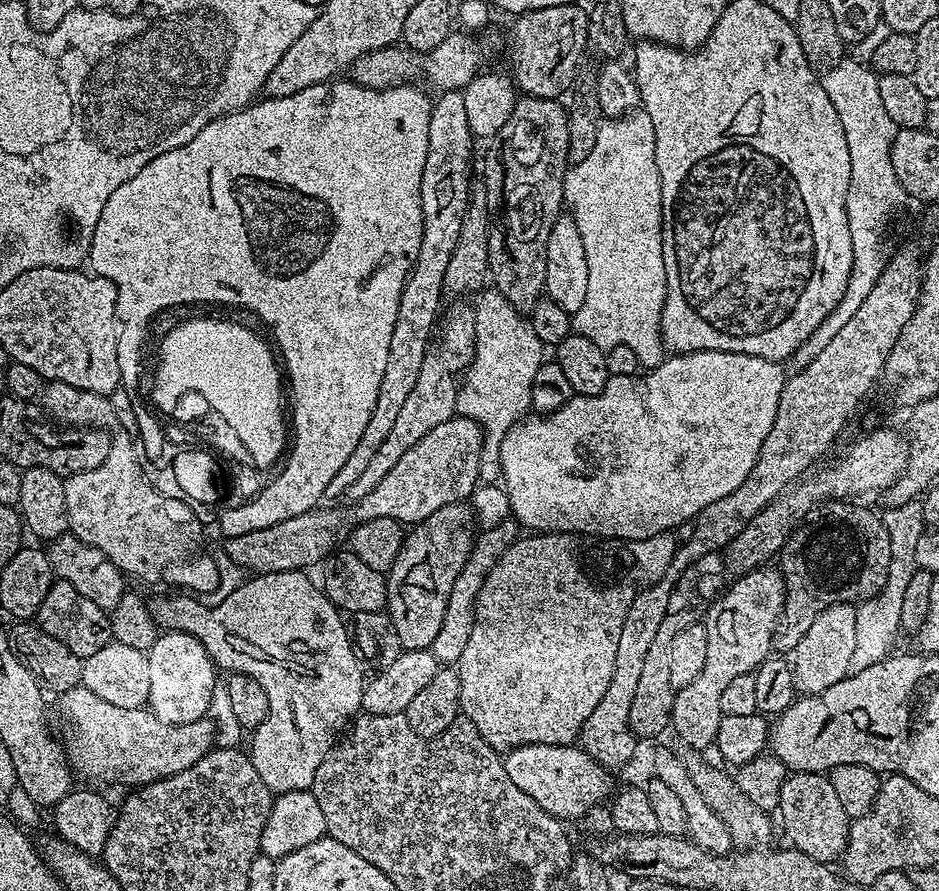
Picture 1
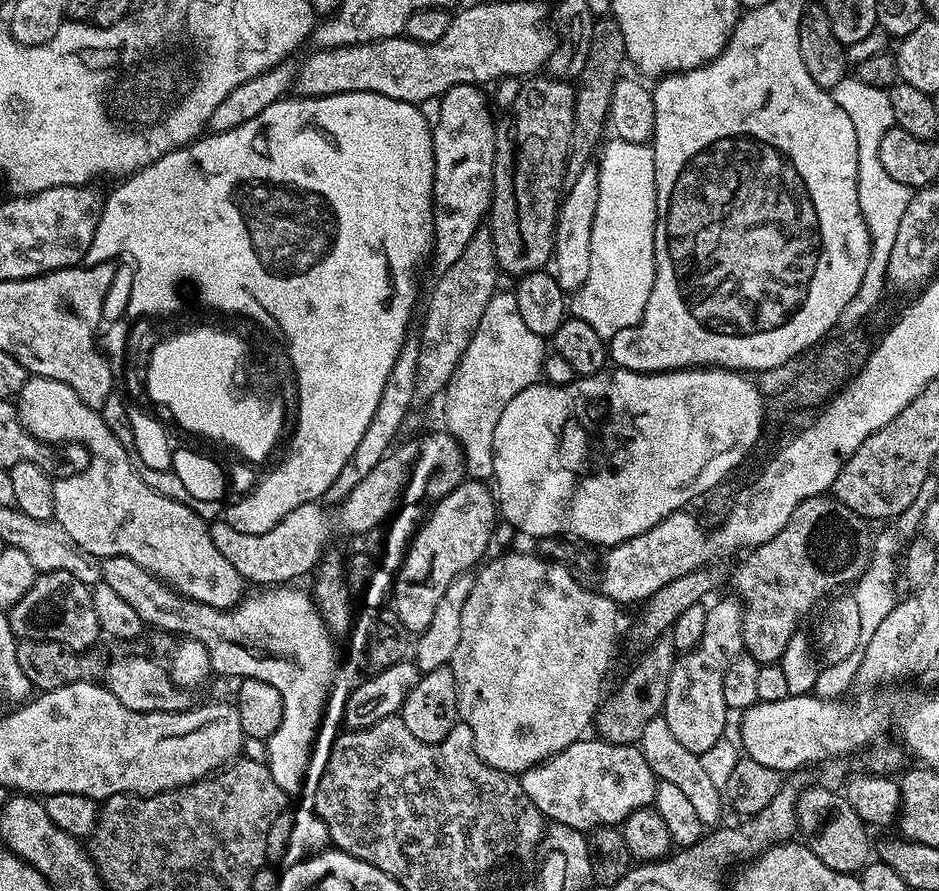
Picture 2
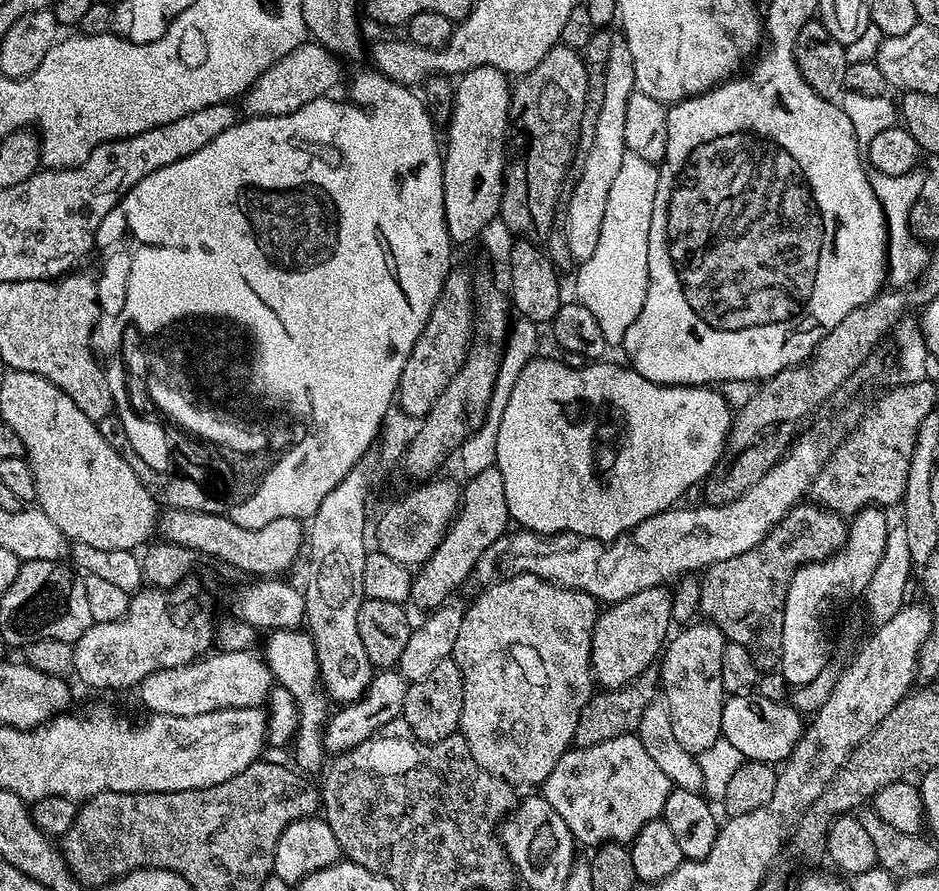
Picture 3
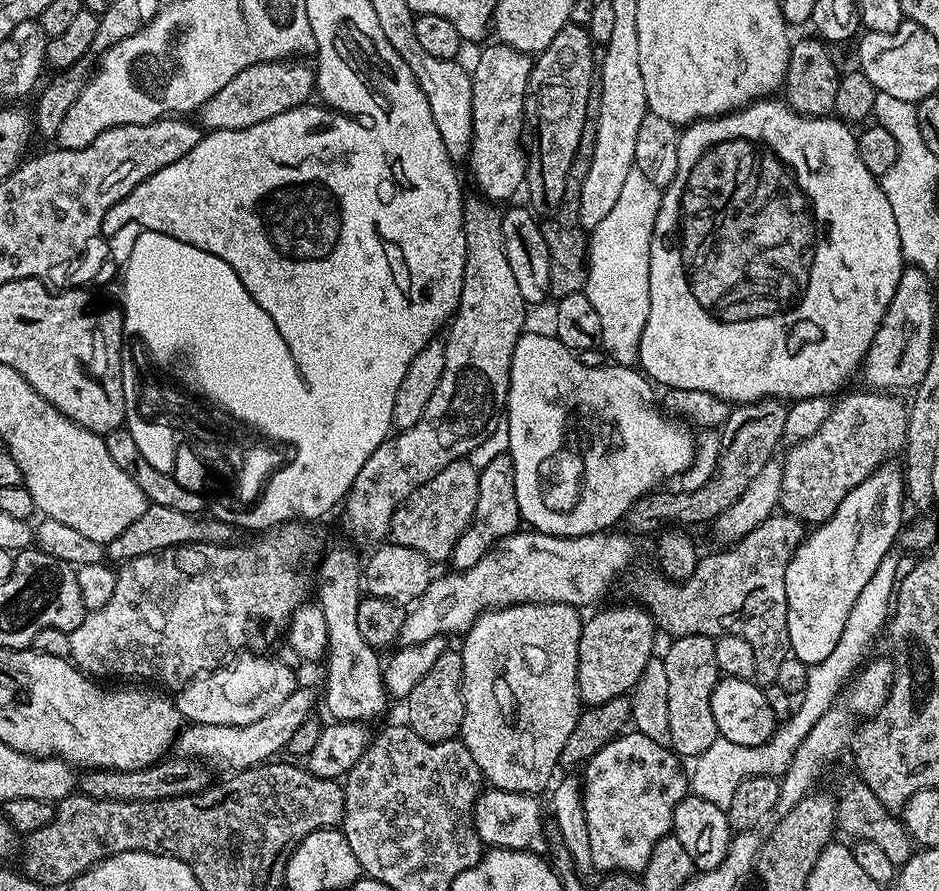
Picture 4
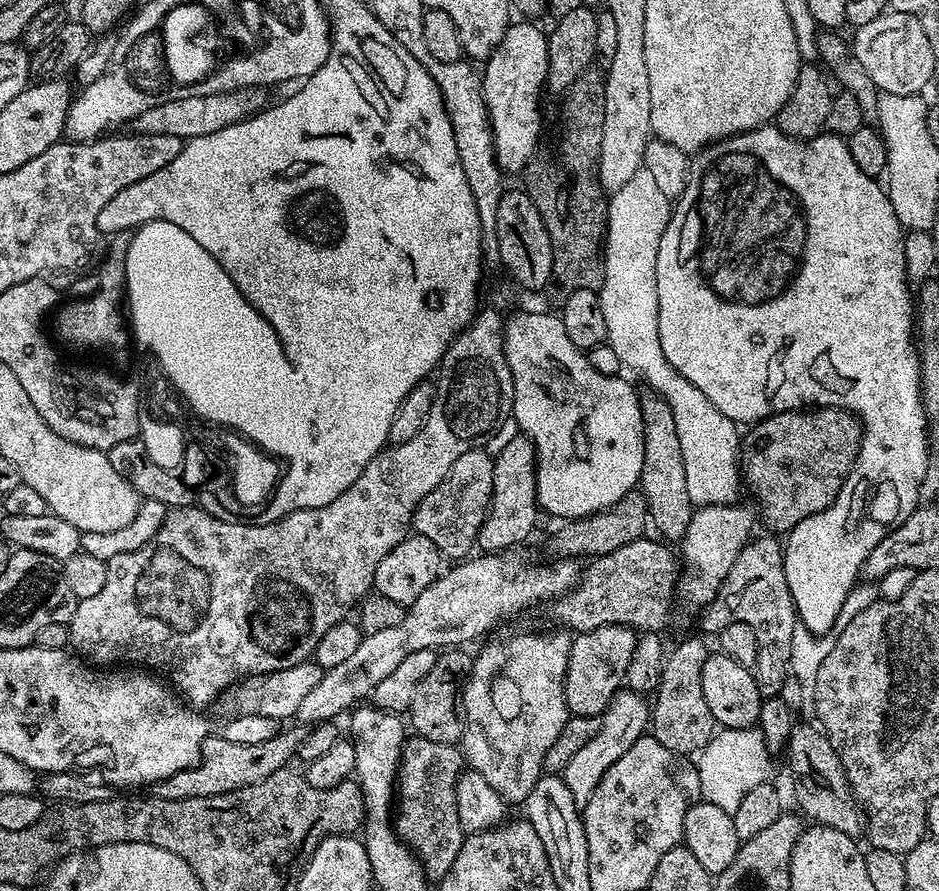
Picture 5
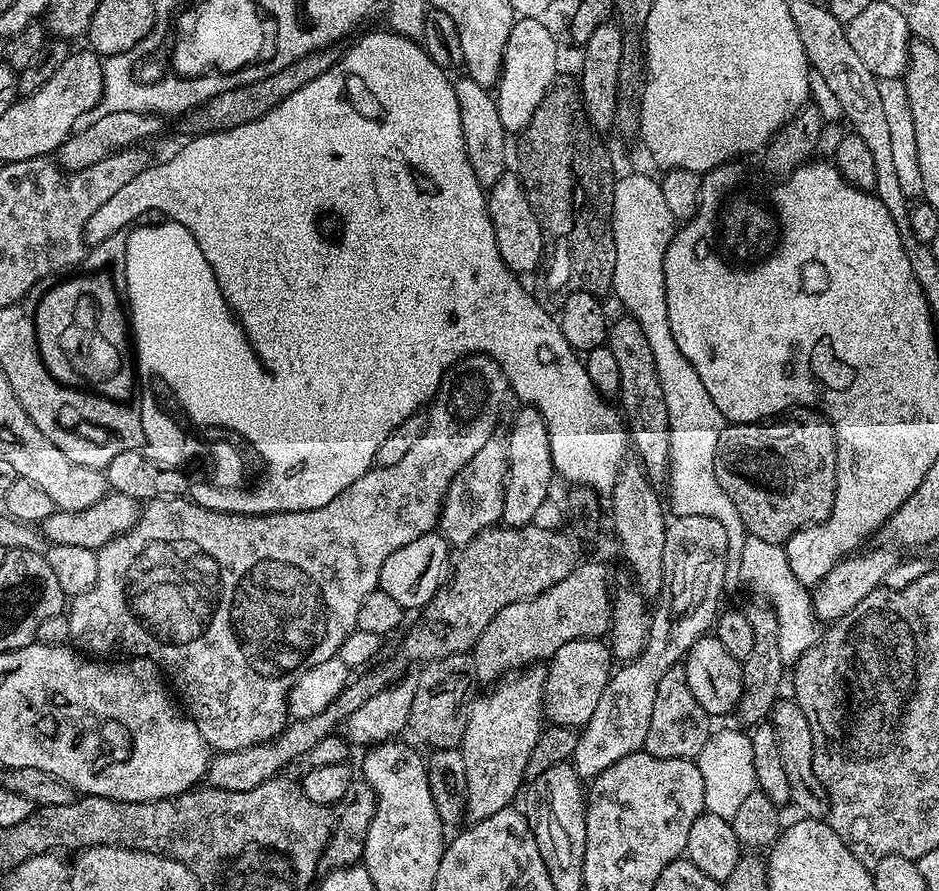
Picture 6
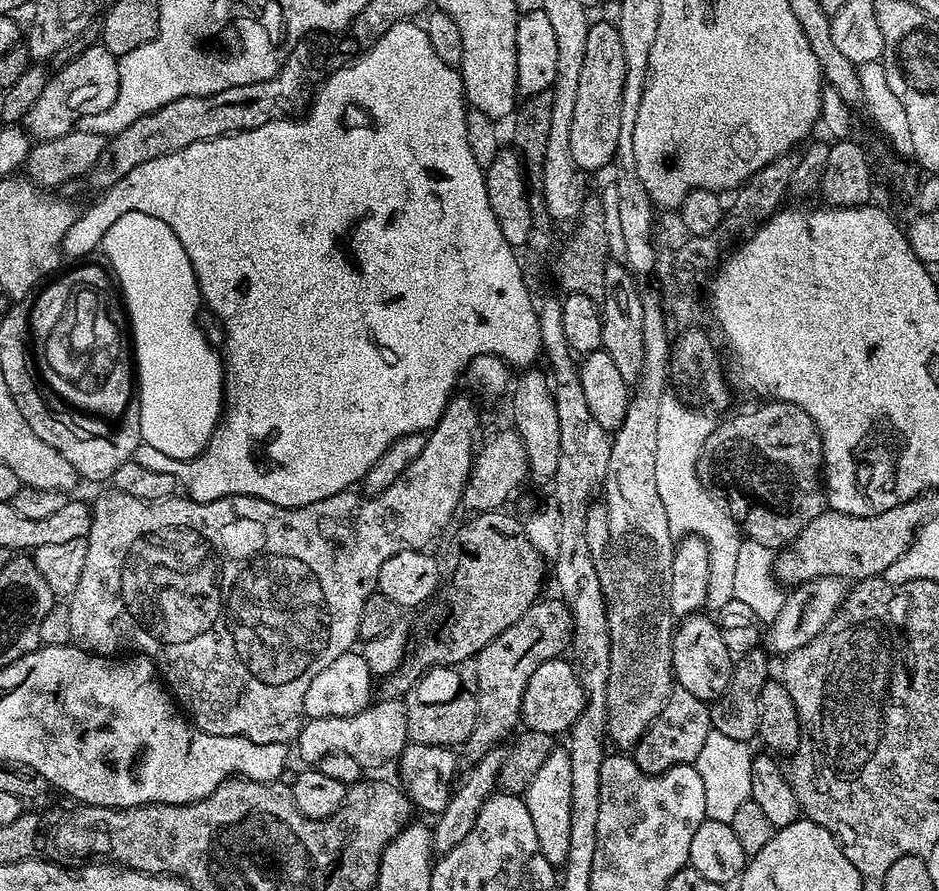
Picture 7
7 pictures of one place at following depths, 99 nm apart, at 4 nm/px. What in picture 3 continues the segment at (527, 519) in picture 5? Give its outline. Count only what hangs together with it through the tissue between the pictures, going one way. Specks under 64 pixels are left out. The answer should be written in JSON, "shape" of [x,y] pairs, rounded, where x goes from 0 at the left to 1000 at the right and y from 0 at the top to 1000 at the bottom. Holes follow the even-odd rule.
{"shape":[[[525,523],[513,527],[513,532],[499,534],[492,543],[490,570],[471,608],[466,608],[466,617],[462,617],[462,622],[458,622],[455,631],[446,634],[445,641],[440,645],[438,677],[443,677],[450,685],[459,685],[480,675],[481,664],[488,663],[493,658],[494,650],[506,643],[509,626],[513,626],[515,618],[531,602],[538,600],[542,593],[539,541],[535,541],[535,532]]]}

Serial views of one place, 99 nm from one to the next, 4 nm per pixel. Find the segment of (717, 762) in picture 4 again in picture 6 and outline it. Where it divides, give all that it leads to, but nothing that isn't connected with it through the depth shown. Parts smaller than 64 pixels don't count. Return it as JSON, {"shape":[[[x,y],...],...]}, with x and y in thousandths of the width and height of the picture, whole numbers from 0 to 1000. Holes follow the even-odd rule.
{"shape":[[[787,816],[784,817],[771,817],[768,822],[767,818],[759,820],[752,837],[748,837],[744,848],[740,850],[743,864],[748,864],[750,911],[778,921],[783,911],[790,906],[790,899],[800,889],[806,888],[800,825]]]}

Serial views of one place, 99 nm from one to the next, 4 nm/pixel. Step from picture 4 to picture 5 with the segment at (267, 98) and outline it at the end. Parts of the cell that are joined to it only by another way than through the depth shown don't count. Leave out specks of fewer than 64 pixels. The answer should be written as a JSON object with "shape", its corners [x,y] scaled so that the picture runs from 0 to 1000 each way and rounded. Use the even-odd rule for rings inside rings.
{"shape":[[[276,98],[251,99],[248,103],[229,103],[228,105],[207,105],[193,112],[170,112],[160,123],[147,128],[143,136],[144,147],[151,150],[181,150],[194,158],[215,155],[228,150],[228,146],[241,146],[253,137],[272,130],[282,120],[283,113]]]}

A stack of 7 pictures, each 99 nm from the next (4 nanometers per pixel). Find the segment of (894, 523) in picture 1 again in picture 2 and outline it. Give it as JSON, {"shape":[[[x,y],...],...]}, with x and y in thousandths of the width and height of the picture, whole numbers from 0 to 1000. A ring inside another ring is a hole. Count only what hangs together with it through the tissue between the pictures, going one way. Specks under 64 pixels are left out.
{"shape":[[[947,593],[938,598],[935,597],[930,603],[929,629],[927,635],[919,642],[918,649],[911,652],[907,668],[912,673],[912,679],[916,692],[916,710],[912,722],[912,727],[896,742],[883,744],[874,749],[872,759],[868,763],[866,780],[874,786],[886,786],[898,782],[899,777],[912,764],[914,749],[918,745],[919,735],[922,726],[927,723],[930,712],[935,707],[935,701],[948,689],[948,685],[956,677],[956,668],[954,669],[954,649],[958,646],[958,633],[955,626],[961,620],[960,600],[953,594]]]}

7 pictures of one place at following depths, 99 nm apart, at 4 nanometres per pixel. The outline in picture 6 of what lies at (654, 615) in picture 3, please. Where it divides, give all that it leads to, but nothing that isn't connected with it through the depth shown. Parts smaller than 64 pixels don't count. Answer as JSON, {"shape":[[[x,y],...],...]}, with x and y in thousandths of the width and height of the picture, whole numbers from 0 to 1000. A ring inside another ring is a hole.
{"shape":[[[627,716],[624,718],[612,718],[603,721],[583,742],[579,755],[579,802],[589,814],[597,817],[612,817],[614,819],[622,816],[624,810],[628,810],[628,805],[633,801],[638,786],[641,783],[641,774],[645,774],[645,765],[652,760],[654,753],[654,737],[652,728],[642,717]]]}

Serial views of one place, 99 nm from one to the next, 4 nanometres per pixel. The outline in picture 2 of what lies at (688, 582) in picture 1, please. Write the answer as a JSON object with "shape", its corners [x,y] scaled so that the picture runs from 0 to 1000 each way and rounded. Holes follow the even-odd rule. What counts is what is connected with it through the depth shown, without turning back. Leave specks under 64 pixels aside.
{"shape":[[[704,712],[695,723],[685,728],[686,737],[682,746],[666,761],[652,782],[644,785],[635,797],[633,822],[646,835],[681,836],[688,814],[699,804],[704,802],[709,788],[709,770],[714,770],[714,752],[720,746],[721,731],[716,723],[716,715]]]}

